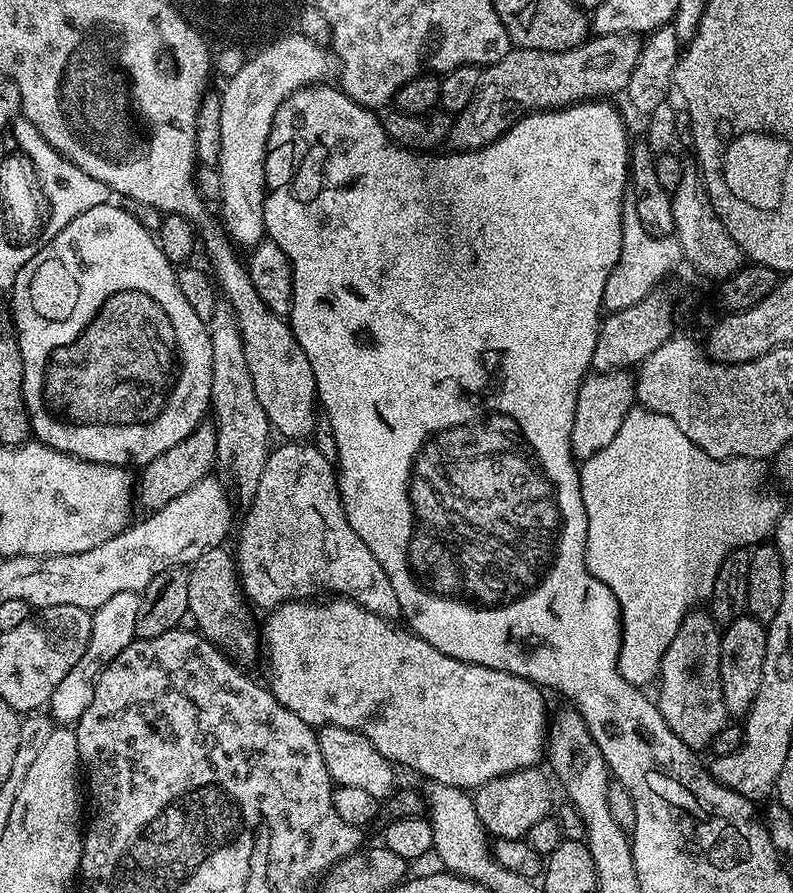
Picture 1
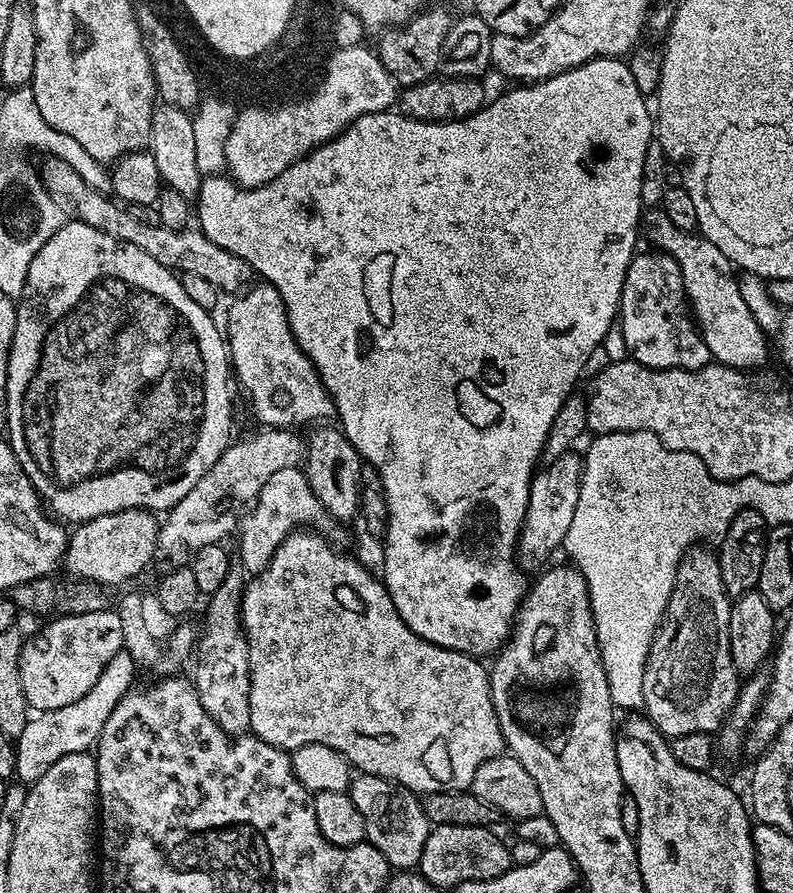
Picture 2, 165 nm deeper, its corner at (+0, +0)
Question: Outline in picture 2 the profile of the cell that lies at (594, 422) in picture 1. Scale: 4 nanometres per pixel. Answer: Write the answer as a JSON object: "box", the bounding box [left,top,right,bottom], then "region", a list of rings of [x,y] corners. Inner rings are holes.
{"box":[519,450,584,560],"region":[[[571,450],[554,462],[544,464],[532,478],[528,509],[519,534],[525,554],[532,560],[544,560],[555,548],[559,549],[570,530],[570,521],[573,520],[574,510],[578,506],[580,479],[584,473],[583,459],[575,454]]]}

